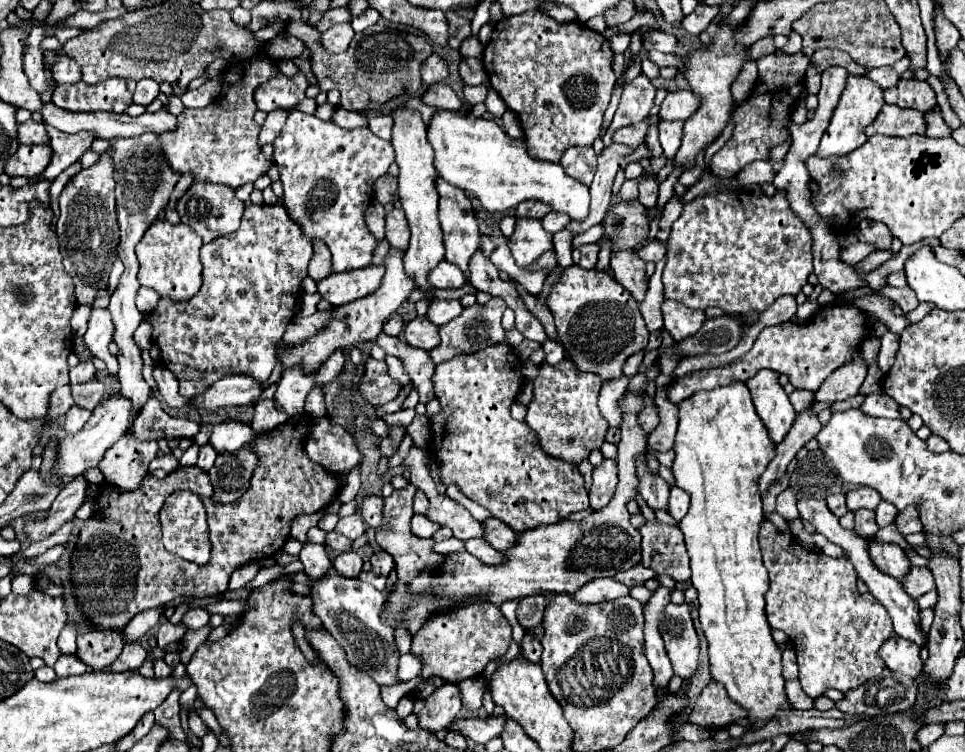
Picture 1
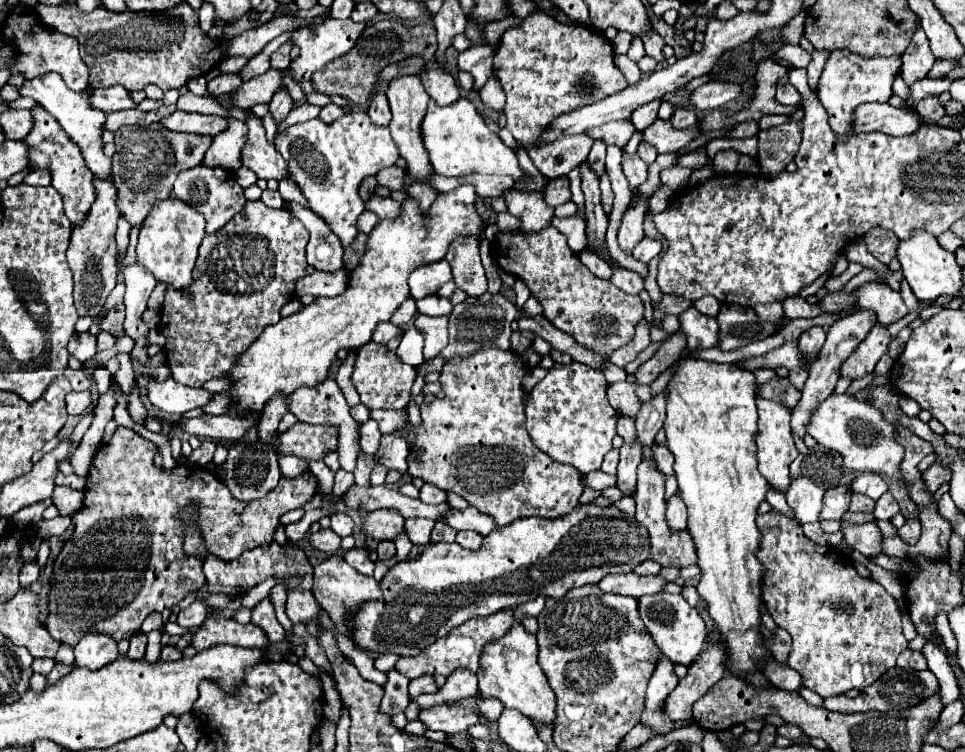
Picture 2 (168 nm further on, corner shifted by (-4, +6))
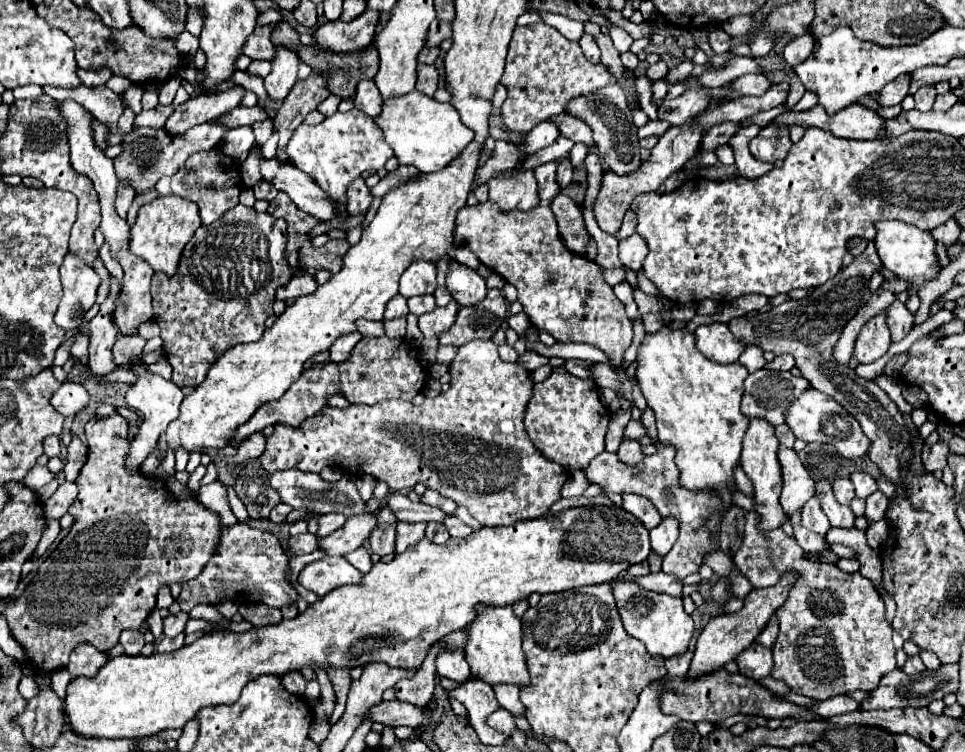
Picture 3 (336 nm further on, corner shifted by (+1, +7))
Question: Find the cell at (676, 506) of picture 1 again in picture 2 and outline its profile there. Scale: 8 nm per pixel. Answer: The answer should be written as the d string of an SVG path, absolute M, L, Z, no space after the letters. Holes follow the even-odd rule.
M673 496L669 502L667 502L667 516L665 516L671 532L679 532L679 530L685 530L687 528L687 506L683 504L681 496Z

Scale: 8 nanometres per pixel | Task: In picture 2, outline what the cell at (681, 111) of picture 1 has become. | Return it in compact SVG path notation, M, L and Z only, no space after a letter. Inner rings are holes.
M707 82L701 88L697 88L691 96L691 102L697 110L715 110L727 104L729 100L737 98L743 92L743 88L735 82Z

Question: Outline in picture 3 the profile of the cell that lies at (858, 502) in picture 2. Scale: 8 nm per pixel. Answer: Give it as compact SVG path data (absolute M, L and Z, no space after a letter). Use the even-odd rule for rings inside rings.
M842 477L842 479L836 479L834 481L834 495L836 495L836 501L842 503L842 505L850 505L852 499L856 497L854 495L854 485L848 477Z

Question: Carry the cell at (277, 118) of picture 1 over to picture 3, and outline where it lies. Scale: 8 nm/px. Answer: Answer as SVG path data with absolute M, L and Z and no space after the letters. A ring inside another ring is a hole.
M284 47L276 49L276 57L272 59L272 71L264 79L266 91L272 101L284 101L290 89L296 83L296 71L298 71L298 55L294 51L288 51Z

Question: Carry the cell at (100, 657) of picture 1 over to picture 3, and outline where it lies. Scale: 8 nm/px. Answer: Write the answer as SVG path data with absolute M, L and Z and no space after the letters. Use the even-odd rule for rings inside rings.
M80 643L72 653L70 653L70 663L68 663L68 671L72 677L78 675L86 675L86 677L94 677L98 673L98 669L102 665L106 665L108 661L108 653L94 649L94 645L88 643Z

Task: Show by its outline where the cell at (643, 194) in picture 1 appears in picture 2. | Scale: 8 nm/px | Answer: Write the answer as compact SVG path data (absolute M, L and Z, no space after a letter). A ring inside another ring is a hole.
M623 150L623 174L625 174L631 190L635 190L637 186L641 186L647 180L647 164L637 154L629 156Z

